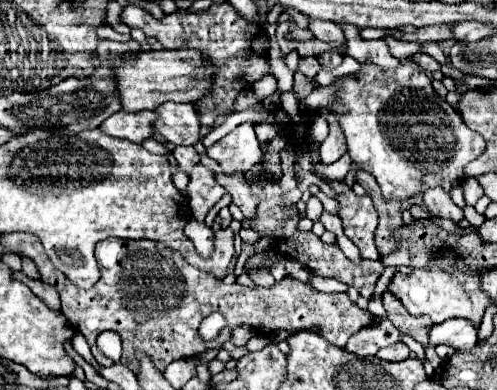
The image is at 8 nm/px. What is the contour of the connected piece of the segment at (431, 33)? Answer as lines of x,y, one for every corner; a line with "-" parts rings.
443,23
437,25
426,26
418,28
414,33
404,34
398,30
388,30
392,32
392,36
396,39
408,42
424,43
425,41
439,42
442,40
449,40
453,38
451,31
454,23

